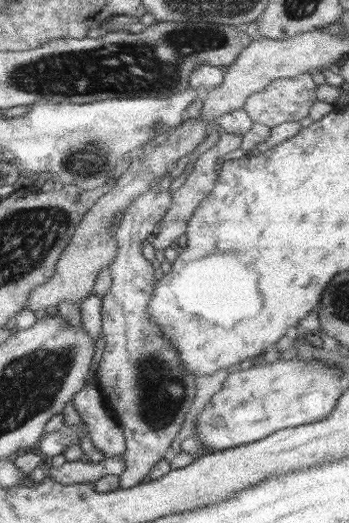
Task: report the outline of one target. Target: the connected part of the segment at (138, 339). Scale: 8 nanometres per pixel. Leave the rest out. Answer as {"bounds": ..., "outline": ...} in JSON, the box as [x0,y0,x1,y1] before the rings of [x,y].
{"bounds":[95,188,196,489],"outline":[[[153,188],[151,191],[140,194],[123,212],[120,227],[113,235],[118,254],[114,256],[112,265],[109,266],[111,286],[109,291],[101,296],[101,322],[106,342],[98,369],[96,369],[95,380],[99,384],[104,405],[120,425],[126,443],[126,451],[123,455],[126,469],[122,475],[119,475],[119,488],[121,489],[130,489],[142,483],[142,479],[149,475],[152,467],[166,455],[170,444],[182,429],[182,422],[196,393],[196,376],[182,365],[182,359],[178,357],[176,347],[168,338],[164,338],[160,326],[152,322],[148,314],[148,301],[153,296],[156,283],[154,271],[157,264],[148,261],[141,248],[154,236],[155,228],[168,212],[170,203],[172,203],[170,188],[164,191],[157,191]]]}

